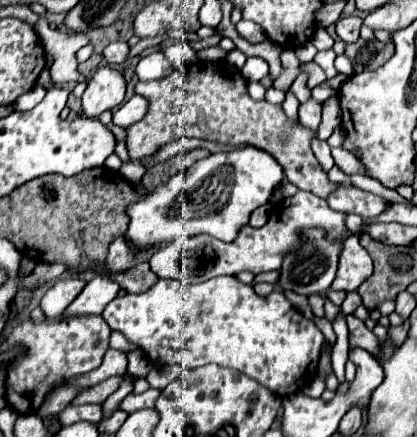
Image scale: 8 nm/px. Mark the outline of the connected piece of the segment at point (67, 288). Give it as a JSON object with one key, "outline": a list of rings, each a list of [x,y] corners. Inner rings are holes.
{"outline":[[[68,277],[68,279],[60,279],[56,281],[42,297],[42,311],[46,315],[46,319],[56,319],[58,315],[64,313],[64,309],[78,297],[78,293],[84,289],[86,281],[78,279],[78,277]]]}

